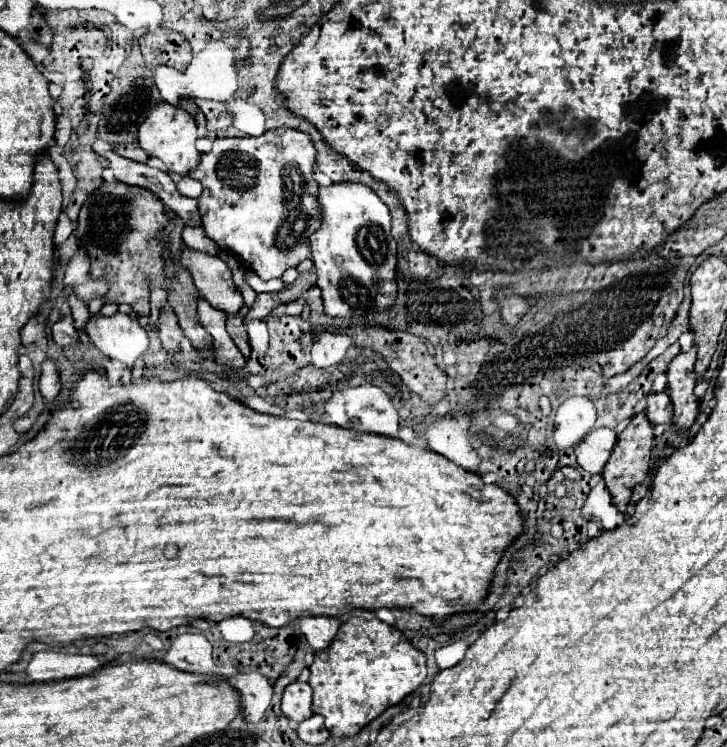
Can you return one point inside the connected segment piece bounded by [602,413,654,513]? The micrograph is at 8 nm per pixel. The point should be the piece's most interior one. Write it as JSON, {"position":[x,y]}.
{"position":[628,466]}

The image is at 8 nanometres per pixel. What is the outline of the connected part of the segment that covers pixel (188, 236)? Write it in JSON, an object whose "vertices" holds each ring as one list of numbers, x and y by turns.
{"vertices":[[186,225,184,231,182,231,182,239,184,239,184,243,186,243,190,249,204,251,204,253,210,253,210,255,216,255,216,253,218,253,218,245,210,243,210,241,204,237,202,227,190,227,190,225]]}

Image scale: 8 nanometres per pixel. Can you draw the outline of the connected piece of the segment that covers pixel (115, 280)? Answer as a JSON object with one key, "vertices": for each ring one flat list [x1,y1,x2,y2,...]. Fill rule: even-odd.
{"vertices":[[120,181,102,183,90,199,82,205,78,217,78,243,90,255,90,277,104,279,110,283,110,291,104,301,114,301,116,305,128,303,138,315,150,315,150,285,168,289,168,279,162,267,162,245,158,233,170,217,164,213,160,199,142,187,130,187]]}

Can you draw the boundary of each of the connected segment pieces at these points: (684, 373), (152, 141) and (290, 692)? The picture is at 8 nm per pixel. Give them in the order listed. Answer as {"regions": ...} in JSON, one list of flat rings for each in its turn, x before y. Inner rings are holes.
{"regions":[[[694,347,688,353,680,353,668,365,668,395,674,407,672,423,680,429,690,429,698,415,698,401,694,395,696,375,694,375]],[[160,103,158,107,154,107,138,127,140,147,148,155,156,155,168,167,168,171,174,171,178,175,186,175,190,169,198,165,200,153,196,149,196,139,198,139,198,133,196,133,194,117,188,111,168,103]],[[294,681,286,687,282,697,282,711,290,721,304,721,314,715,312,711,312,687,308,683]]]}

